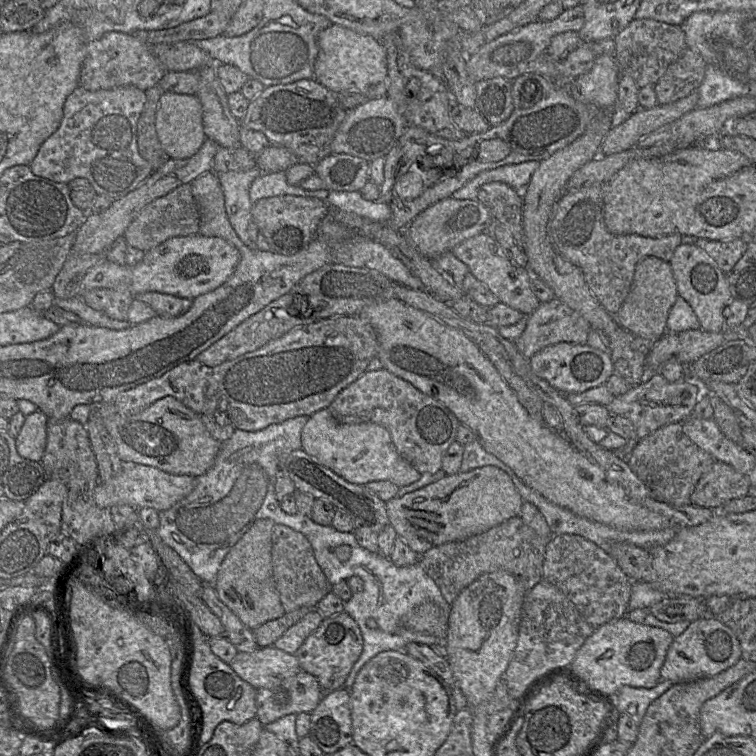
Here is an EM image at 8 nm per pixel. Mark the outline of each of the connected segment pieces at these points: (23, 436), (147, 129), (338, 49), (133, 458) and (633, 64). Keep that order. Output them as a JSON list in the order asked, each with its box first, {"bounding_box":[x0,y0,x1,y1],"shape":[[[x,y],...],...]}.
[{"bounding_box":[16,410,48,462],"shape":[[[40,410],[27,416],[16,439],[19,455],[40,462],[46,447],[48,417]]]},{"bounding_box":[137,85,170,171],"shape":[[[155,85],[146,91],[146,103],[137,122],[137,146],[139,154],[149,162],[153,171],[170,158],[163,150],[155,128],[156,111],[164,91]]]},{"bounding_box":[314,24,387,99],"shape":[[[331,24],[319,33],[314,79],[334,92],[360,92],[367,99],[387,96],[387,60],[384,47],[370,35]]]},{"bounding_box":[99,397,221,475],"shape":[[[163,397],[135,414],[118,412],[113,403],[101,404],[99,413],[122,462],[156,467],[173,475],[204,474],[213,464],[221,442],[211,436],[199,414],[174,397]]]},{"bounding_box":[613,18,688,88],"shape":[[[647,18],[633,19],[614,37],[614,42],[613,58],[620,75],[631,76],[639,88],[654,85],[663,76],[669,65],[688,48],[685,33],[680,25],[671,25]]]}]

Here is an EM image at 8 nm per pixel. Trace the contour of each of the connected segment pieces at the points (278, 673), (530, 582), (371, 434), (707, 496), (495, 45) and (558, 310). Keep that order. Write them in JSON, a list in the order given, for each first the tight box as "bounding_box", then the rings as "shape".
[{"bounding_box":[230,645,301,689],"shape":[[[273,645],[257,647],[251,652],[237,652],[230,666],[255,689],[278,686],[284,679],[301,671],[294,654],[286,653]]]},{"bounding_box":[419,516,548,604],"shape":[[[516,516],[465,540],[432,547],[419,556],[419,563],[449,604],[478,577],[497,571],[513,575],[528,592],[543,579],[542,567],[548,540]]]},{"bounding_box":[301,408,421,488],"shape":[[[327,408],[308,418],[301,432],[301,443],[301,449],[308,455],[353,484],[389,481],[400,488],[416,482],[421,477],[397,452],[389,431],[384,426],[370,422],[340,423]]]},{"bounding_box":[690,461,752,509],"shape":[[[716,461],[704,473],[690,497],[691,505],[715,509],[729,500],[752,493],[749,478],[731,465]]]},{"bounding_box":[466,4,584,83],"shape":[[[579,4],[575,7],[564,9],[563,12],[553,20],[535,20],[518,29],[500,35],[484,44],[467,58],[466,69],[468,76],[474,83],[494,77],[501,77],[512,81],[518,76],[528,72],[528,67],[545,52],[554,36],[568,31],[579,32],[584,22],[584,10]]]},{"bounding_box":[514,298,591,359],"shape":[[[553,298],[548,302],[539,303],[538,307],[527,316],[526,326],[514,344],[523,357],[530,359],[543,348],[560,342],[584,345],[590,331],[591,326],[579,313],[557,298]]]}]

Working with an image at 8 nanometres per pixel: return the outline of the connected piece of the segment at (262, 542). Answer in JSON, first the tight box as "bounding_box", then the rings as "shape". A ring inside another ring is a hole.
{"bounding_box":[214,518,286,630],"shape":[[[269,518],[255,521],[229,550],[214,582],[219,599],[251,630],[286,613],[273,580],[271,550],[274,525]]]}

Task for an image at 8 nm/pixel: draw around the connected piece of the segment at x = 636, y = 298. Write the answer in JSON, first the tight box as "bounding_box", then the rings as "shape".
{"bounding_box":[614,256,677,340],"shape":[[[649,256],[640,260],[635,268],[630,291],[619,311],[614,315],[624,330],[633,335],[658,340],[667,332],[666,323],[669,311],[675,303],[677,289],[669,262]]]}

